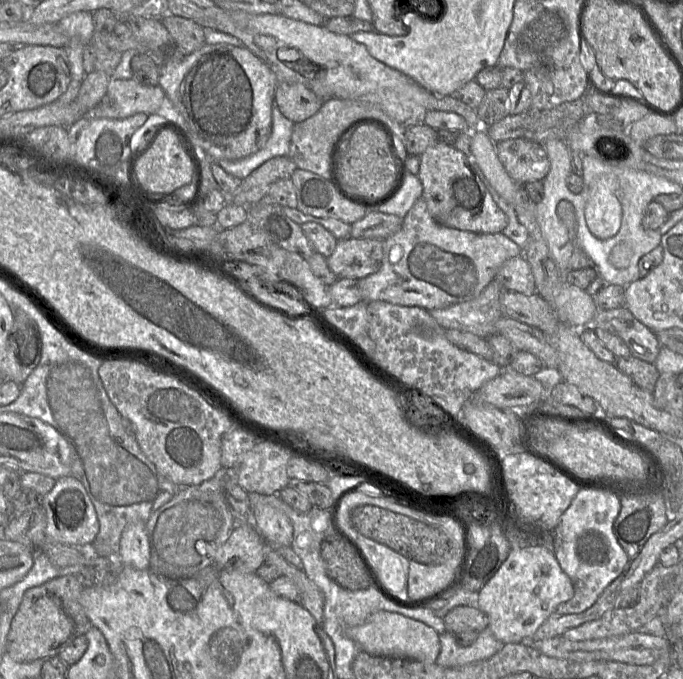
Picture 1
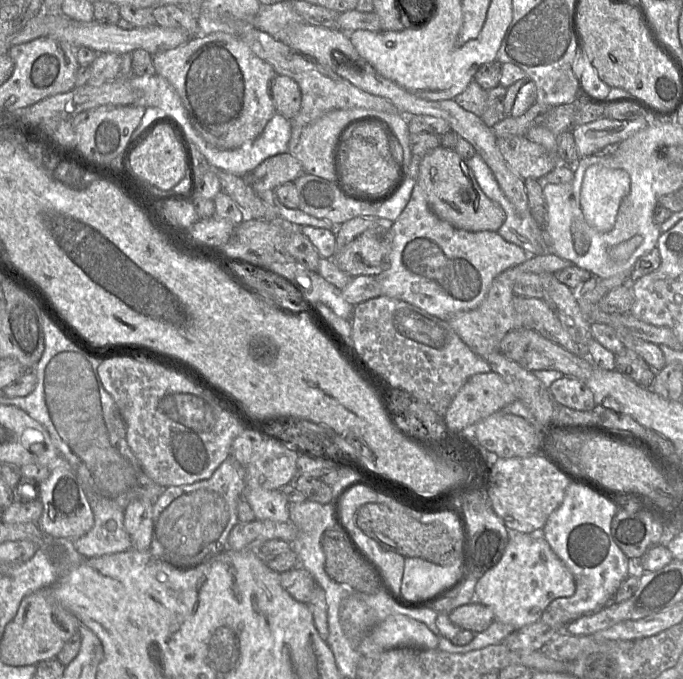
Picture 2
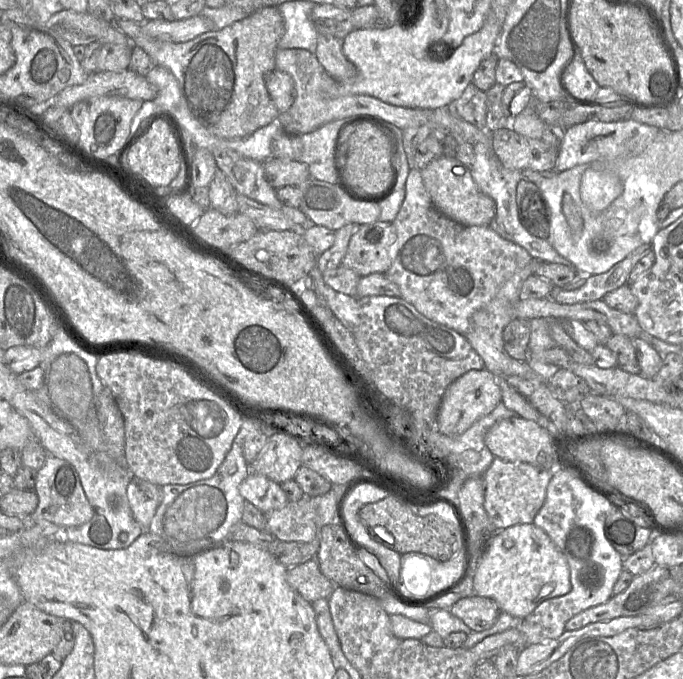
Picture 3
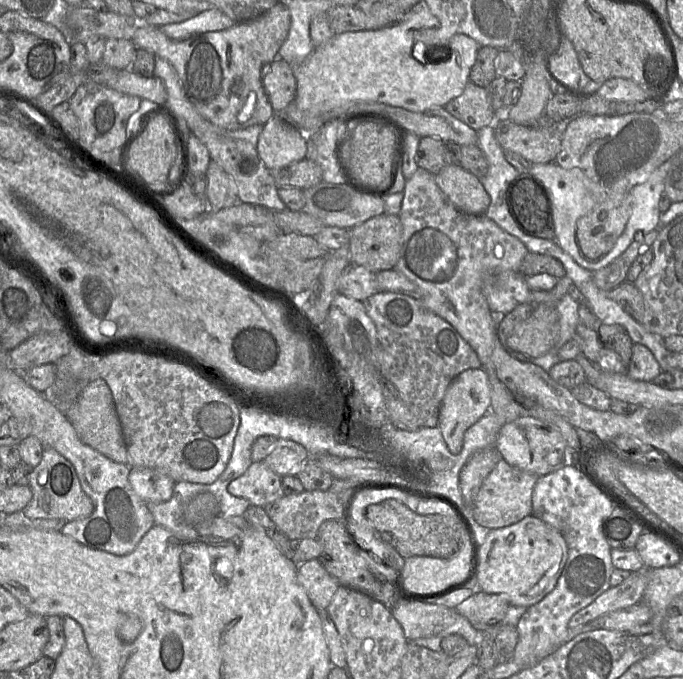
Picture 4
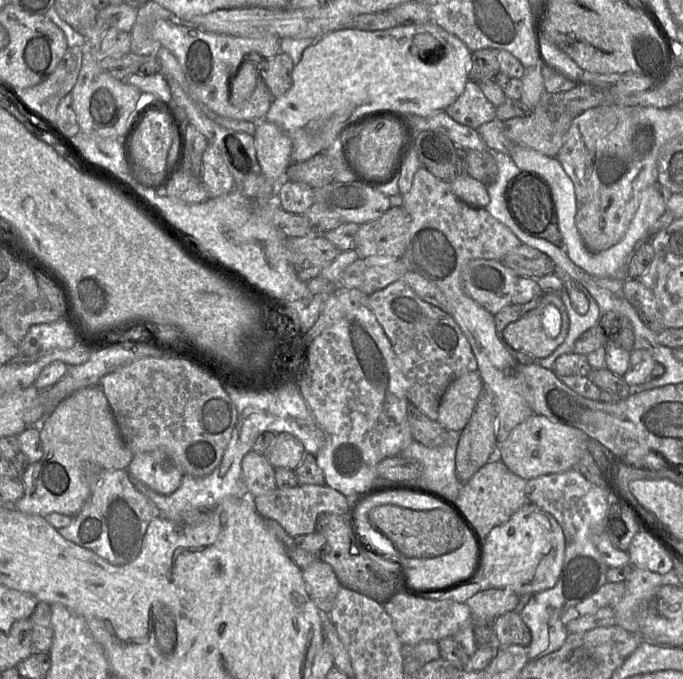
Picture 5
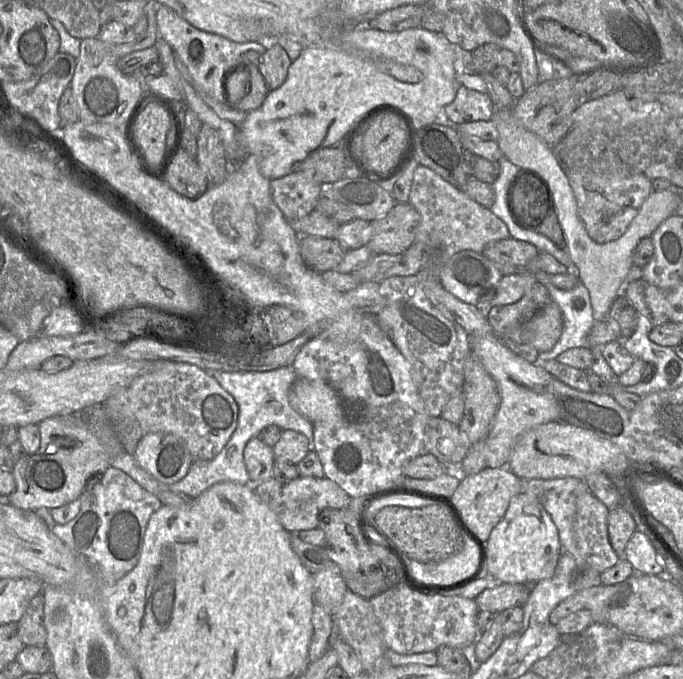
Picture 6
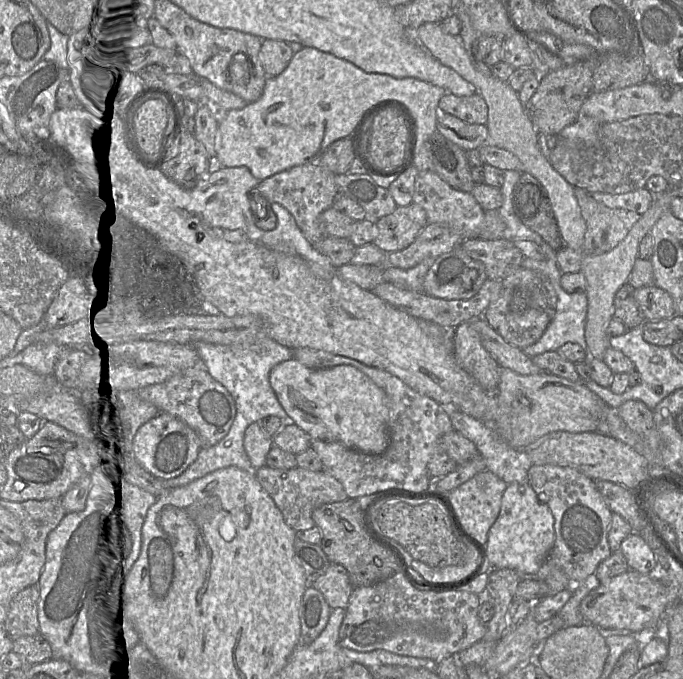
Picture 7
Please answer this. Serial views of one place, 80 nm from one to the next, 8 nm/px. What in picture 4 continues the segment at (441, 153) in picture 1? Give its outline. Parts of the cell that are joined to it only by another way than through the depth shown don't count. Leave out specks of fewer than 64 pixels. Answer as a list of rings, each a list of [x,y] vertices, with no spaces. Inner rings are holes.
[[[449,164],[435,174],[435,180],[446,198],[460,211],[482,215],[490,204],[490,196],[481,180],[461,165]]]

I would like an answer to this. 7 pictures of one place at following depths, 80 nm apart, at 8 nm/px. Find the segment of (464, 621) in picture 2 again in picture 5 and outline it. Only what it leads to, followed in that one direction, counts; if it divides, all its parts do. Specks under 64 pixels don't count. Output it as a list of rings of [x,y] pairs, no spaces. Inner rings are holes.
[[[484,587],[465,603],[472,613],[472,621],[495,620],[497,617],[514,611],[520,595],[510,589]]]

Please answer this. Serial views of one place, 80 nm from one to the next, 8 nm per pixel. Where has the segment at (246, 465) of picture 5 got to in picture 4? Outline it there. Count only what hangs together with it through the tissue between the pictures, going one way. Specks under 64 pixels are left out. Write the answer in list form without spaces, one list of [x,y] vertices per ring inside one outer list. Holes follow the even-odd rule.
[[[252,462],[246,472],[228,485],[231,495],[249,501],[251,505],[265,507],[282,498],[281,477],[265,462]]]

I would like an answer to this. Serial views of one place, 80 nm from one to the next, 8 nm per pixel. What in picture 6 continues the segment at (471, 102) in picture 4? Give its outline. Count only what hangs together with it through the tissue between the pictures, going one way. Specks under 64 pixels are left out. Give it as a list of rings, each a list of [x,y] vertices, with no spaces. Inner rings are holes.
[[[460,85],[455,99],[443,109],[442,119],[446,119],[452,125],[458,125],[490,120],[493,113],[494,104],[487,93]]]

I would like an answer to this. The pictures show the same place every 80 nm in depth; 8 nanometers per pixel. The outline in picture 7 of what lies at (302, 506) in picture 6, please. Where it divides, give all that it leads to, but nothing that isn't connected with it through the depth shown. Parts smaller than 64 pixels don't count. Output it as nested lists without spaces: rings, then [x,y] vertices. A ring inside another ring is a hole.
[[[264,465],[254,472],[263,489],[281,510],[286,523],[296,531],[309,530],[315,526],[312,512],[317,507],[349,498],[342,484],[324,470],[310,471],[299,466],[284,470]]]

